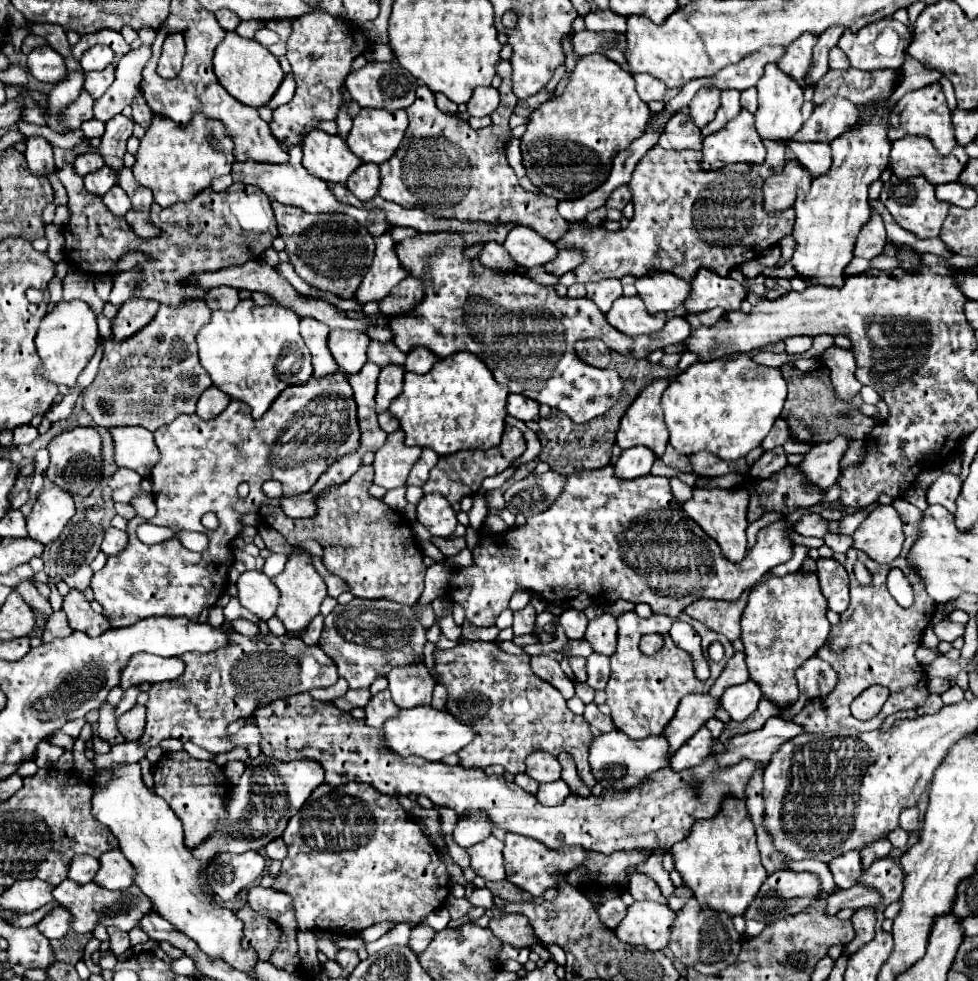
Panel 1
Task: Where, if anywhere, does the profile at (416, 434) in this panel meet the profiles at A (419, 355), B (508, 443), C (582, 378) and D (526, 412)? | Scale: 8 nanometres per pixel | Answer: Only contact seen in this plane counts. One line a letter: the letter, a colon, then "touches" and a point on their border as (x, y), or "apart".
A: touches (424, 372)
B: touches (477, 449)
C: touches (464, 351)
D: touches (506, 404)

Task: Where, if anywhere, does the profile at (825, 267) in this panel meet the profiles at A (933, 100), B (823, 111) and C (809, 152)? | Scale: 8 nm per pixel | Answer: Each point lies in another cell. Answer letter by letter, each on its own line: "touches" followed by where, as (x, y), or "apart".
A: touches (894, 127)
B: touches (846, 130)
C: touches (830, 162)

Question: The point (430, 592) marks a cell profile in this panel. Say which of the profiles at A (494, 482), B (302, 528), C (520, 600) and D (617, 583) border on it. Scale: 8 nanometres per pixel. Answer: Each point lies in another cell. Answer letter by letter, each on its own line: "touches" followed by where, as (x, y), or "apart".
A: apart
B: touches (424, 585)
C: apart
D: touches (448, 581)

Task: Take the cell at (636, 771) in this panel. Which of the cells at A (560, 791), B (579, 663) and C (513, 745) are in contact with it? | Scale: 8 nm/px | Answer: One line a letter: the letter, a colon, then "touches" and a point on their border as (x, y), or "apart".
A: apart
B: apart
C: touches (589, 763)

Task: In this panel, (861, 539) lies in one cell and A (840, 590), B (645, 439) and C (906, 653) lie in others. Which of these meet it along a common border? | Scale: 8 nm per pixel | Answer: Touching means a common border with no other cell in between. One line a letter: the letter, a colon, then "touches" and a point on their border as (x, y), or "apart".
A: apart
B: apart
C: touches (872, 558)

